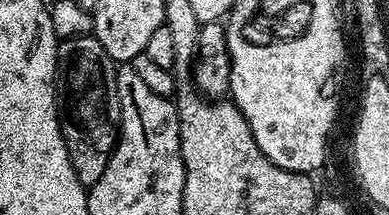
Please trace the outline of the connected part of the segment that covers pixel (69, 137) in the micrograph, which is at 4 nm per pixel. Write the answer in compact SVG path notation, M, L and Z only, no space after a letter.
M93 35L90 37L64 37L58 42L55 50L55 75L57 85L57 104L59 106L59 130L63 132L65 147L69 151L69 159L79 176L79 182L85 187L97 183L109 163L111 154L115 152L115 144L119 141L119 96L115 74L117 62L101 47L101 43Z

